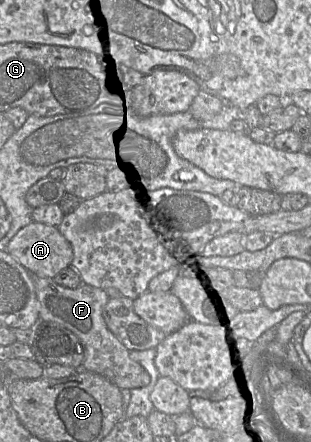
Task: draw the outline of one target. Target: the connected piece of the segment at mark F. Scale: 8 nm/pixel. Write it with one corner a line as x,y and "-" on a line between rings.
32,274
35,292
39,301
39,319
43,322
54,322
73,332
84,346
85,371
104,376
119,389
135,389
150,383
148,372
129,357
126,347
107,328
102,312
109,300
104,289
86,284
76,289
69,289
56,284
51,278

